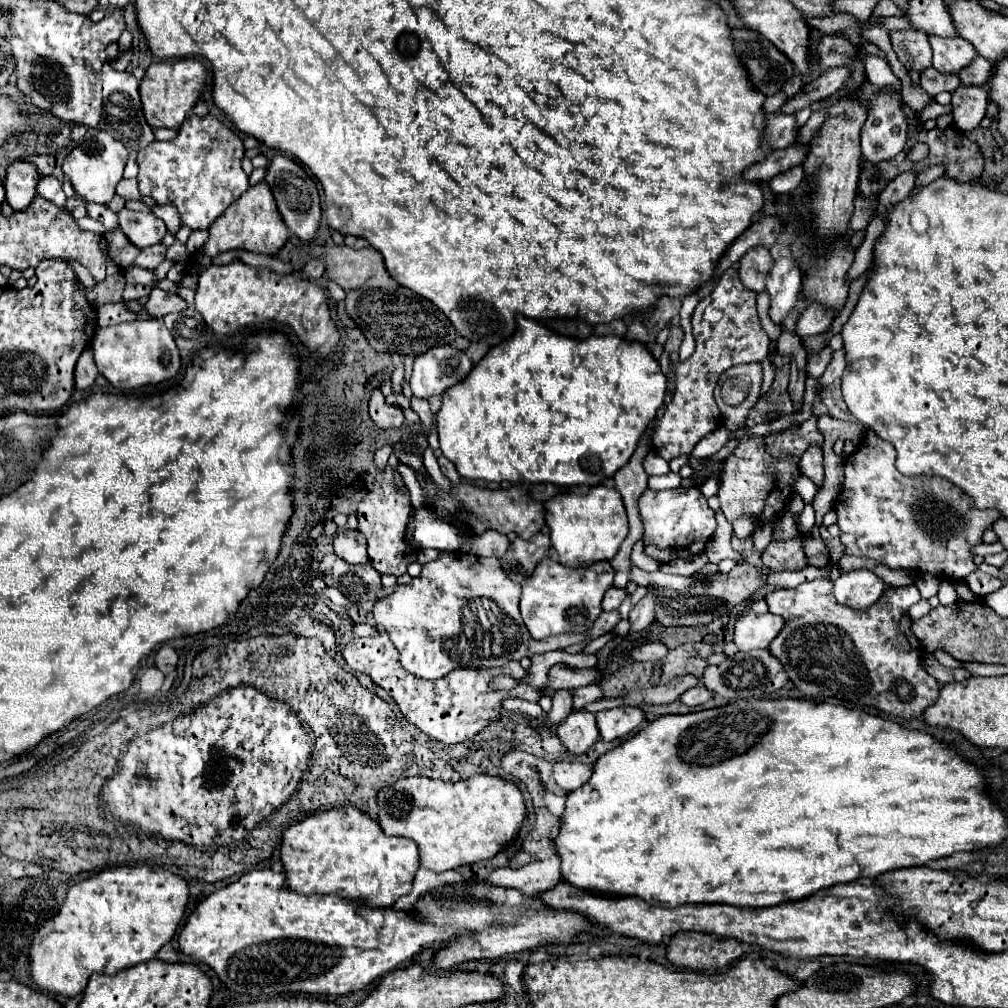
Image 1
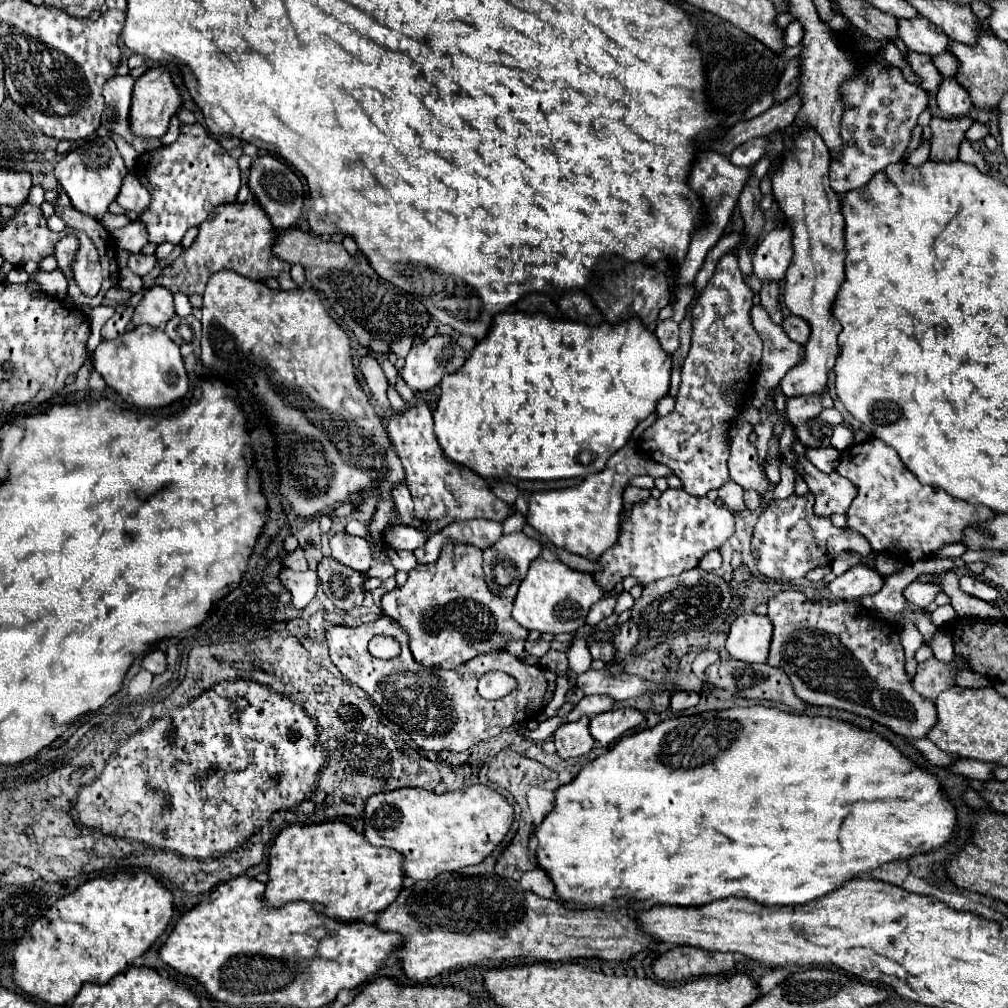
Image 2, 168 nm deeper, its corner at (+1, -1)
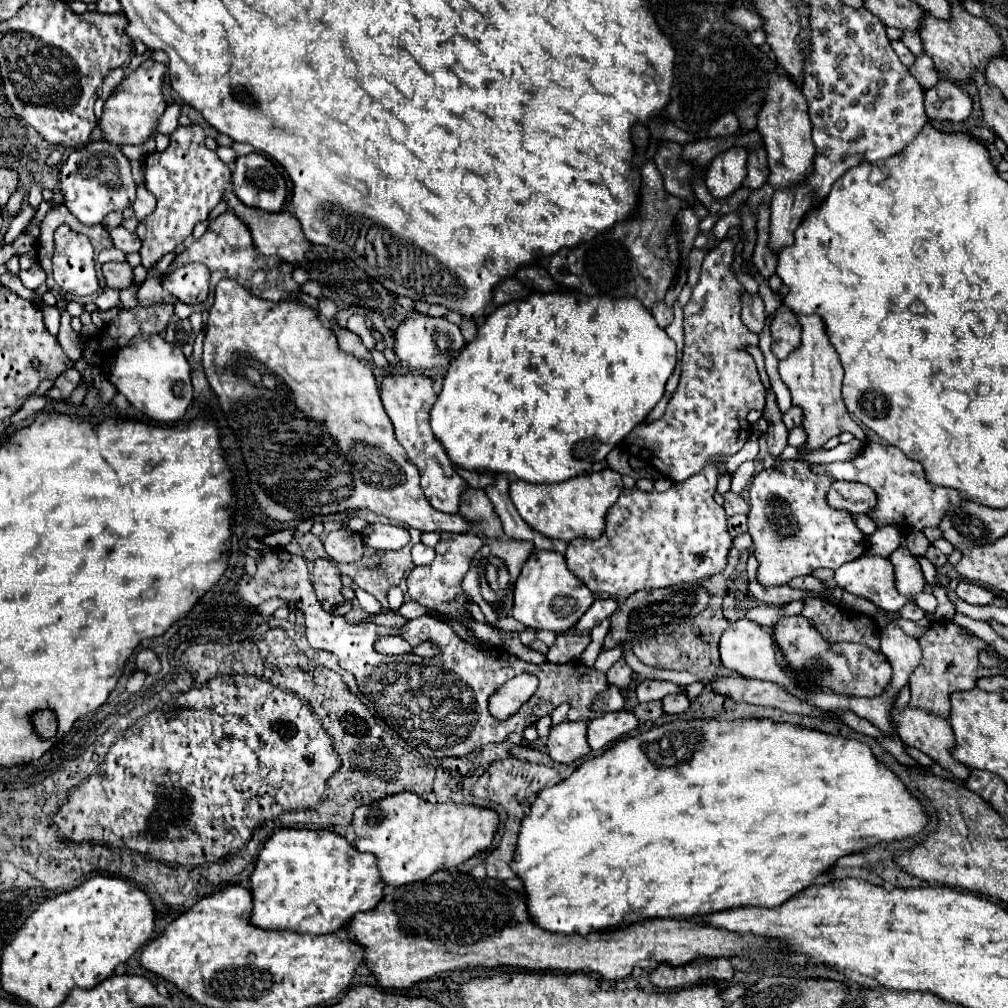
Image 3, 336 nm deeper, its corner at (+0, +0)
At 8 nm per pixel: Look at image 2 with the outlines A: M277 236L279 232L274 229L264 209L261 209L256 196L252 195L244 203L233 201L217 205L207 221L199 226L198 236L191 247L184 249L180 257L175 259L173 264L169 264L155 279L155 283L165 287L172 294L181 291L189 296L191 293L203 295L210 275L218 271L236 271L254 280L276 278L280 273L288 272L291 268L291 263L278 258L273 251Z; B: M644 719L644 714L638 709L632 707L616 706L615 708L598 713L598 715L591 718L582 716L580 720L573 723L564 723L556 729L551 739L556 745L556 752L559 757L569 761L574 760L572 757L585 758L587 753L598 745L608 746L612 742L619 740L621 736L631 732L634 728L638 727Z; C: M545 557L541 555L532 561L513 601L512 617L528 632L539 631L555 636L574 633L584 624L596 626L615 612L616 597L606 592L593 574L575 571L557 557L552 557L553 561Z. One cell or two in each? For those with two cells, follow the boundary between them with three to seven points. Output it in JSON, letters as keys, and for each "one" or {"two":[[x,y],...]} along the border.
{"A":"one","B":{"two":[[590,718],[588,729],[596,744]]},"C":{"two":[[608,593],[589,609],[585,617],[586,623]]}}

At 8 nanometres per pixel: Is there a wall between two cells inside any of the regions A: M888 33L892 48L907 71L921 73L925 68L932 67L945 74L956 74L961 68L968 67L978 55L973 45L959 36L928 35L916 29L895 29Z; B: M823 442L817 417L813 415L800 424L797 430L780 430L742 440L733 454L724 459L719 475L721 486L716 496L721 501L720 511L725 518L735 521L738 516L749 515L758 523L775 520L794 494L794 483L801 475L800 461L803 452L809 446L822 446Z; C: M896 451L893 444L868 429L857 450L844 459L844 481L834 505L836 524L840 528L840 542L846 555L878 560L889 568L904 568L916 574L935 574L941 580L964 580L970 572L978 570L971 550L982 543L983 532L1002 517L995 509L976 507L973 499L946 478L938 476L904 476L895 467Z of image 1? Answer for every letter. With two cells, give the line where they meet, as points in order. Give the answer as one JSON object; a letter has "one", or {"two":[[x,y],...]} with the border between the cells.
{"A":{"two":[[928,35],[928,43],[931,49],[930,64],[932,66]]},"B":"one","C":"one"}

